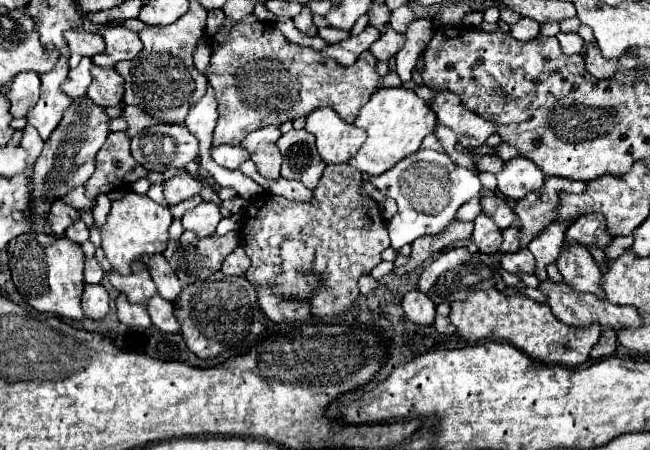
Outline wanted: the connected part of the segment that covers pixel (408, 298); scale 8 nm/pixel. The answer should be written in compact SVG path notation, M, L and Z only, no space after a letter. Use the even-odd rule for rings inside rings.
M409 291L405 297L403 297L403 303L401 303L403 311L405 311L405 317L415 323L415 325L431 325L433 319L435 319L435 305L429 297L425 297L425 293L421 291Z

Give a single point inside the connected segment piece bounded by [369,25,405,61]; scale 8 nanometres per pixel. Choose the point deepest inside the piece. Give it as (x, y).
(389, 43)

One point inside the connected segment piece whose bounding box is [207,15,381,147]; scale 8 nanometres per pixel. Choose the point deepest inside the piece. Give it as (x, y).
(260, 78)

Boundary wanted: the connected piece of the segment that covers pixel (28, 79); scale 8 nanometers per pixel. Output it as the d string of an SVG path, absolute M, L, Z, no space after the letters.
M29 71L29 73L19 73L11 85L7 99L11 103L11 115L13 117L25 117L27 111L39 101L39 75Z

